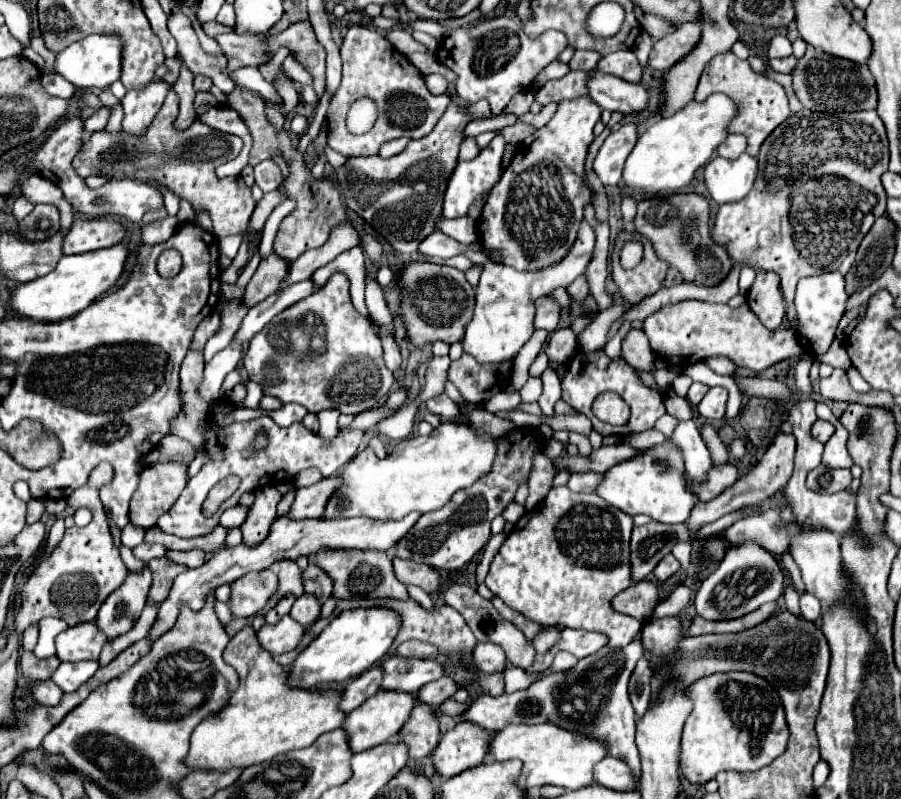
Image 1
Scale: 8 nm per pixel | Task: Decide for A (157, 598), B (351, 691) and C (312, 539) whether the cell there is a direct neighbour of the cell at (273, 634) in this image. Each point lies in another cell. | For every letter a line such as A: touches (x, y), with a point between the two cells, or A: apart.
A: apart
B: apart
C: apart

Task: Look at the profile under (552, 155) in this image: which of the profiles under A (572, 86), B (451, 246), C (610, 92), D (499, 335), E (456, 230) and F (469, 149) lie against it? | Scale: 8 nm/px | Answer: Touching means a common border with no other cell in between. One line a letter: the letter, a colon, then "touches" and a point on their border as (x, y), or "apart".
A: touches (573, 99)
B: touches (481, 245)
C: touches (595, 103)
D: touches (548, 266)
E: touches (477, 230)
F: apart

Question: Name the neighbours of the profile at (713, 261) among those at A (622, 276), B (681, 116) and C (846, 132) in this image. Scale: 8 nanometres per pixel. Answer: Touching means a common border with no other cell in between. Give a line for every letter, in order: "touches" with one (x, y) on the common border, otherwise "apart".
A: touches (655, 251)
B: touches (666, 194)
C: touches (721, 246)

